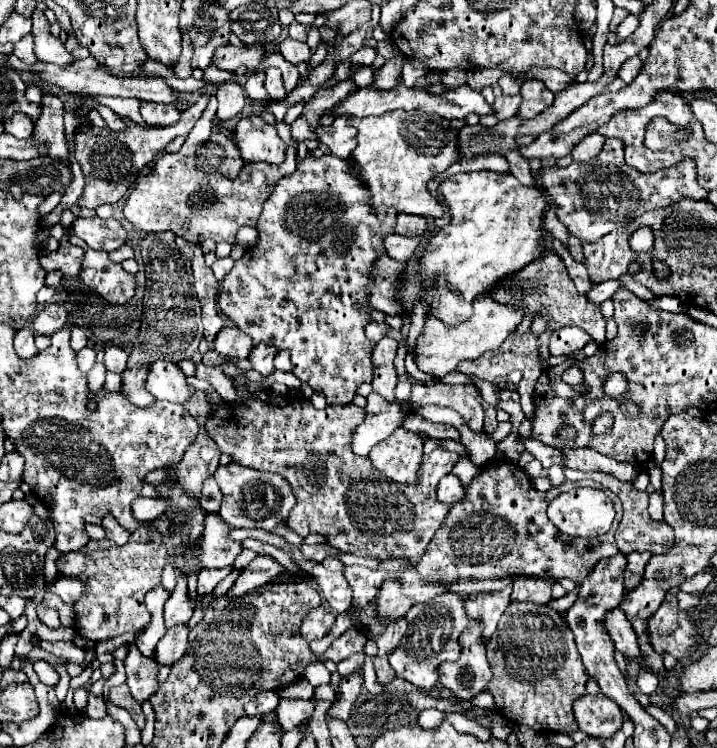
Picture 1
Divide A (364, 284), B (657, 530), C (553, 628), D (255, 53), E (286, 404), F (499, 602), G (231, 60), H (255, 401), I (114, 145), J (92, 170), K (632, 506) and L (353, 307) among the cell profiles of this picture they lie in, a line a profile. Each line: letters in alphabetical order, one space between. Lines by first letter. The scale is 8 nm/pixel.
A L
B K
C
D G
E H
F
I J

